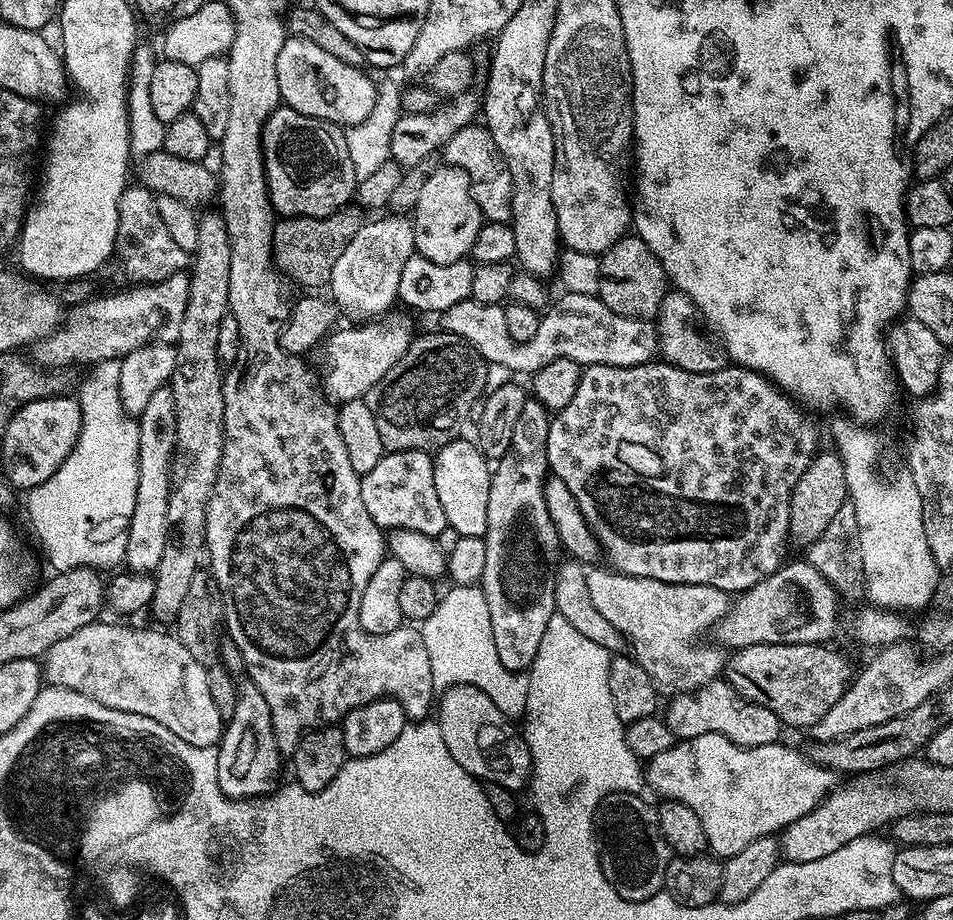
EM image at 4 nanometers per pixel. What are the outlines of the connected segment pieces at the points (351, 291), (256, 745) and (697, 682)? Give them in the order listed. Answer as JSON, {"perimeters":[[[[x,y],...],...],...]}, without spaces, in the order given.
{"perimeters":[[[[388,214],[385,220],[361,223],[358,234],[342,250],[342,258],[334,262],[330,281],[330,296],[341,309],[357,312],[360,316],[380,318],[384,311],[398,300],[398,282],[402,266],[416,252],[411,219],[400,214]]],[[[247,678],[241,680],[236,689],[234,714],[227,717],[218,745],[218,786],[231,800],[251,800],[269,795],[277,787],[276,779],[280,776],[280,759],[282,759],[280,747],[274,738],[270,706],[266,706],[262,690],[258,690],[258,686]]],[[[589,567],[584,574],[584,585],[590,594],[590,602],[594,602],[598,614],[602,614],[602,618],[606,618],[606,622],[610,622],[610,626],[614,626],[614,630],[621,637],[629,636],[634,643],[641,644],[644,648],[656,644],[656,652],[635,653],[634,659],[642,666],[642,670],[646,670],[646,674],[661,693],[692,692],[695,688],[706,686],[725,671],[725,649],[715,643],[696,644],[696,639],[707,628],[708,631],[715,629],[720,619],[728,613],[729,593],[709,584],[665,584],[662,580],[651,580],[645,576],[625,576],[607,567],[600,567]]]]}

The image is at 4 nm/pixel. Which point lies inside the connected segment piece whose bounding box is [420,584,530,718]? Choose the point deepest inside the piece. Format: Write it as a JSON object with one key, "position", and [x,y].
{"position":[459,638]}

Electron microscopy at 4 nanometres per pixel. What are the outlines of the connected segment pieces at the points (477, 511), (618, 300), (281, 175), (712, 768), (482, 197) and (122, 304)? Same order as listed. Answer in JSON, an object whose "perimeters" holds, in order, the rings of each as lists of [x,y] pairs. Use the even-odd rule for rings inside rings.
{"perimeters":[[[[452,440],[435,453],[432,462],[434,490],[438,490],[438,502],[442,502],[442,510],[446,510],[449,528],[458,530],[460,536],[484,537],[488,533],[486,508],[490,502],[492,472],[489,461],[484,459],[479,447],[469,440]]],[[[626,234],[614,246],[610,246],[600,256],[600,290],[598,297],[610,310],[631,319],[645,320],[655,317],[670,281],[664,274],[662,262],[635,234]]],[[[281,106],[273,110],[268,121],[264,123],[260,145],[264,151],[264,173],[268,179],[268,200],[272,203],[273,213],[284,218],[293,216],[322,218],[339,212],[353,203],[357,195],[358,181],[350,158],[350,150],[347,149],[345,129],[341,125],[310,118],[306,114],[298,114],[298,110]]],[[[702,734],[698,738],[680,740],[646,764],[647,787],[652,787],[664,800],[677,800],[690,806],[690,810],[698,814],[702,830],[706,830],[709,849],[720,858],[738,854],[738,850],[750,846],[754,838],[779,833],[798,822],[798,818],[810,814],[810,810],[817,808],[837,787],[836,780],[837,777],[828,768],[812,763],[803,751],[795,752],[784,742],[743,748],[730,742],[730,738],[722,738],[722,734]]],[[[473,122],[462,130],[458,130],[458,134],[454,134],[454,138],[450,138],[450,142],[444,144],[442,160],[449,168],[462,169],[470,178],[472,197],[485,221],[493,224],[507,224],[511,221],[512,175],[508,169],[507,160],[498,150],[487,127]]],[[[187,271],[170,274],[157,284],[142,284],[129,287],[129,292],[116,292],[113,296],[100,296],[97,300],[84,300],[72,309],[67,309],[59,328],[31,345],[31,359],[37,365],[53,370],[64,370],[78,360],[106,360],[113,355],[108,340],[115,336],[125,336],[129,349],[140,348],[151,341],[159,328],[168,323],[178,326],[186,314],[186,302],[190,298],[190,282]]]]}

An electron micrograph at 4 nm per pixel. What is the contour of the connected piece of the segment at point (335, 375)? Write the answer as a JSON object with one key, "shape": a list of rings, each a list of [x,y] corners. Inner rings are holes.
{"shape":[[[376,322],[373,328],[344,328],[333,331],[327,337],[328,344],[328,365],[324,368],[324,376],[322,372],[322,387],[333,401],[343,402],[346,400],[359,400],[367,397],[368,391],[375,389],[387,372],[398,362],[398,358],[402,358],[402,354],[406,354],[406,350],[412,345],[414,332],[411,332],[404,324],[380,324],[384,322]]]}

